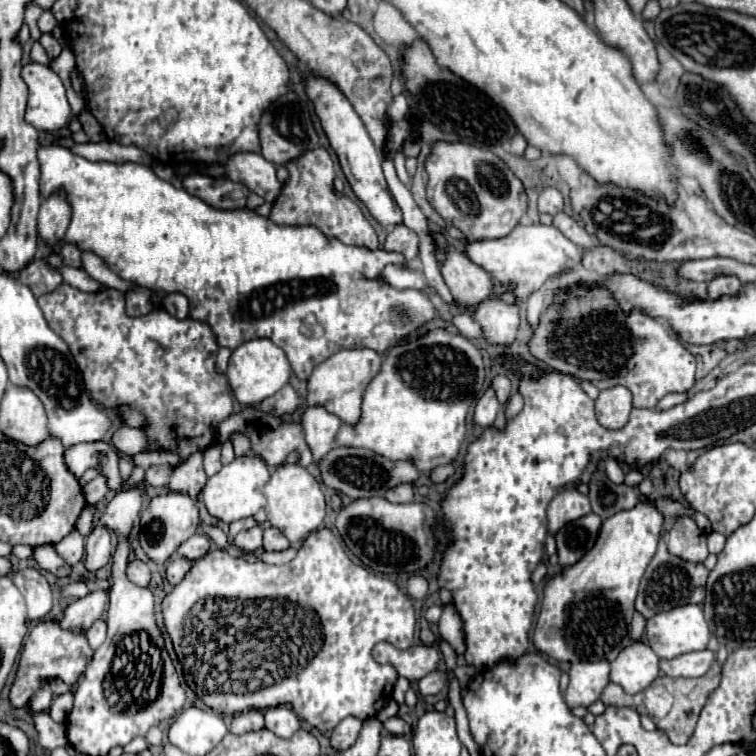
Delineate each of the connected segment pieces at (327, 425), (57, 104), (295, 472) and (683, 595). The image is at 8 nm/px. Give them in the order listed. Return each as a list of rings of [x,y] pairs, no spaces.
[[[319,405],[305,407],[301,413],[301,425],[315,461],[321,459],[321,455],[327,455],[335,447],[339,417],[335,417],[333,413],[325,411]]]
[[[39,63],[25,65],[23,75],[29,87],[25,121],[39,131],[59,131],[65,127],[71,117],[71,107],[59,75]]]
[[[283,463],[275,469],[269,483],[265,485],[265,497],[267,497],[267,519],[273,527],[277,527],[291,543],[303,541],[311,531],[315,531],[325,515],[327,515],[327,503],[325,495],[317,483],[317,479],[301,465],[295,463]]]
[[[661,533],[657,553],[647,565],[647,571],[641,579],[639,595],[635,601],[635,609],[645,617],[657,615],[657,611],[669,611],[679,605],[689,605],[689,603],[703,603],[705,599],[705,581],[709,577],[709,571],[705,569],[703,563],[687,563],[683,559],[675,559],[675,555],[669,555],[665,547],[665,539]]]

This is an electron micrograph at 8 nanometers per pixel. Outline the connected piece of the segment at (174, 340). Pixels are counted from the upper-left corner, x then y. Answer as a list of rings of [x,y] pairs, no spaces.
[[[67,283],[57,287],[53,293],[39,297],[39,307],[49,327],[69,345],[93,401],[115,415],[119,415],[121,405],[145,415],[145,435],[149,439],[147,451],[177,453],[179,463],[185,463],[193,453],[215,445],[219,423],[233,413],[233,397],[227,375],[215,369],[219,345],[207,323],[191,317],[175,319],[165,309],[155,309],[143,317],[127,317],[125,297],[121,291],[101,289],[97,293],[83,293]]]

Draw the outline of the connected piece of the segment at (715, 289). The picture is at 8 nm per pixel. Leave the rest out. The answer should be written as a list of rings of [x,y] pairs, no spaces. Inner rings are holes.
[[[719,275],[709,281],[709,295],[733,295],[741,287],[741,281],[735,275]]]

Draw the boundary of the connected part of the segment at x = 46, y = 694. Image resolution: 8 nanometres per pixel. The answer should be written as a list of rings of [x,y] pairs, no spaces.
[[[43,683],[43,685],[39,687],[39,691],[33,695],[33,699],[31,699],[31,703],[29,703],[29,711],[31,711],[31,713],[33,713],[33,711],[47,711],[49,705],[51,705],[51,699],[53,699],[53,693],[51,693],[49,685]]]

